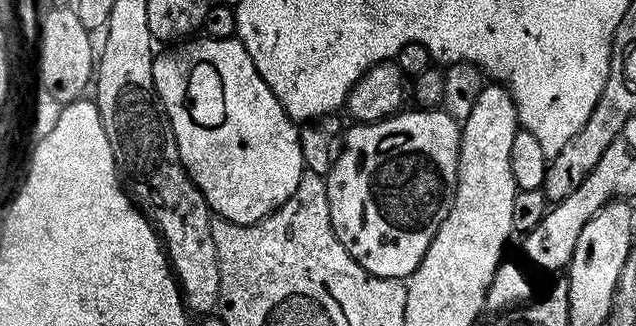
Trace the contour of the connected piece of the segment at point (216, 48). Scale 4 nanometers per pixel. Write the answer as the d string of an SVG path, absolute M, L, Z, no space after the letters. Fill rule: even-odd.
M237 37L199 39L199 43L186 41L171 46L155 58L154 84L162 99L162 108L166 110L176 133L186 172L208 201L211 212L237 227L255 227L279 211L300 189L302 178L307 173L302 152L302 131L280 105L276 93L268 89L252 57L248 57L248 49L244 49Z

